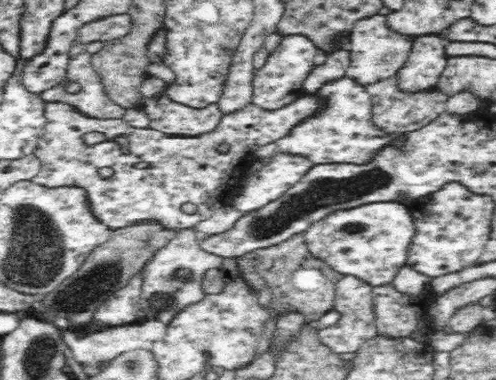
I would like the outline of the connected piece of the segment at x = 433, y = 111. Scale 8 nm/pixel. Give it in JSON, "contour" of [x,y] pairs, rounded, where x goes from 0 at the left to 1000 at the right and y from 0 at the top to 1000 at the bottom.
{"contour":[[[804,197],[784,203],[752,226],[738,226],[736,234],[750,258],[750,324],[766,339],[774,355],[806,361],[875,318],[891,292],[899,287],[899,266],[905,253],[891,237],[875,239],[869,234],[851,239],[815,239],[804,221]]]}

